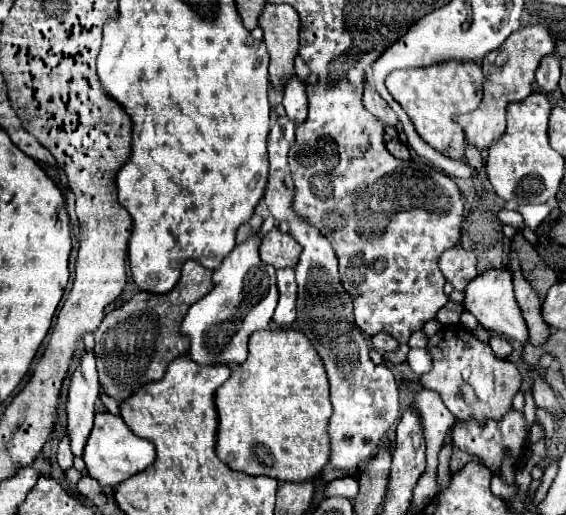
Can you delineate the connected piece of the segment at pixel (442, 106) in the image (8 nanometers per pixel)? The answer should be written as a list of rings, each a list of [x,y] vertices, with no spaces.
[[[444,62],[438,66],[416,70],[394,70],[386,78],[386,88],[392,98],[406,110],[416,132],[424,142],[452,158],[464,156],[464,132],[454,122],[454,116],[476,110],[482,98],[482,70],[474,62]]]

